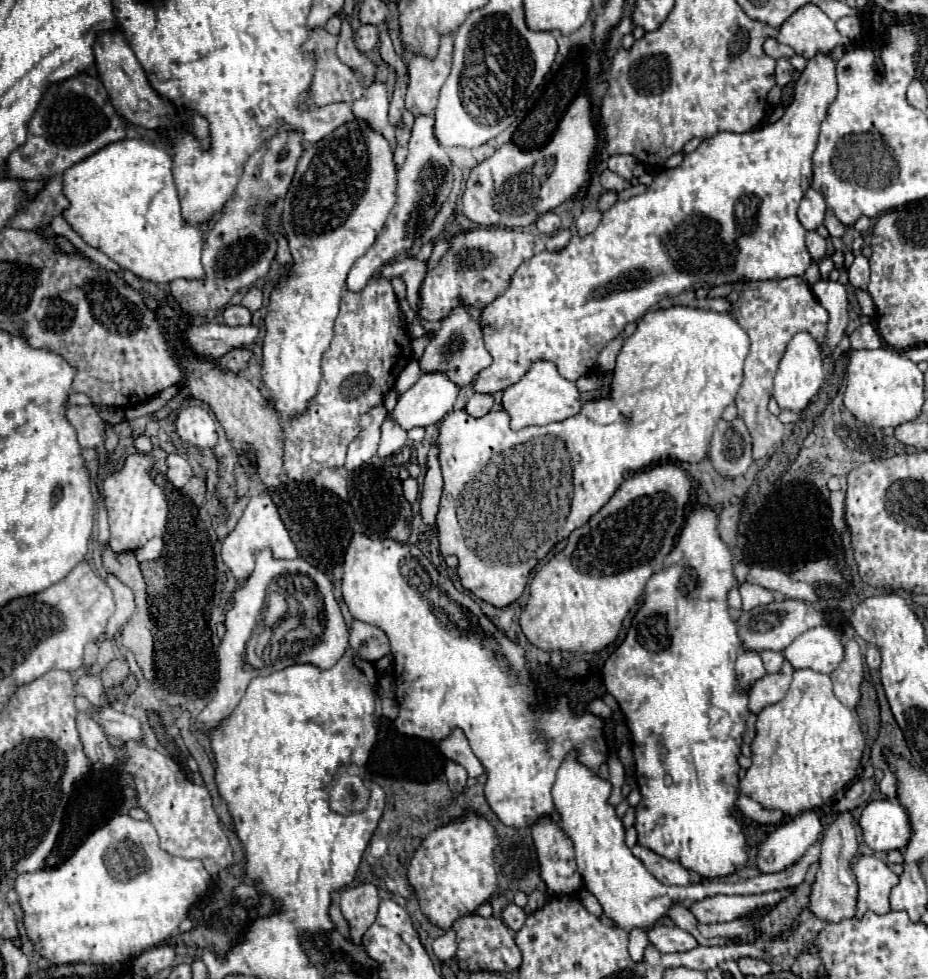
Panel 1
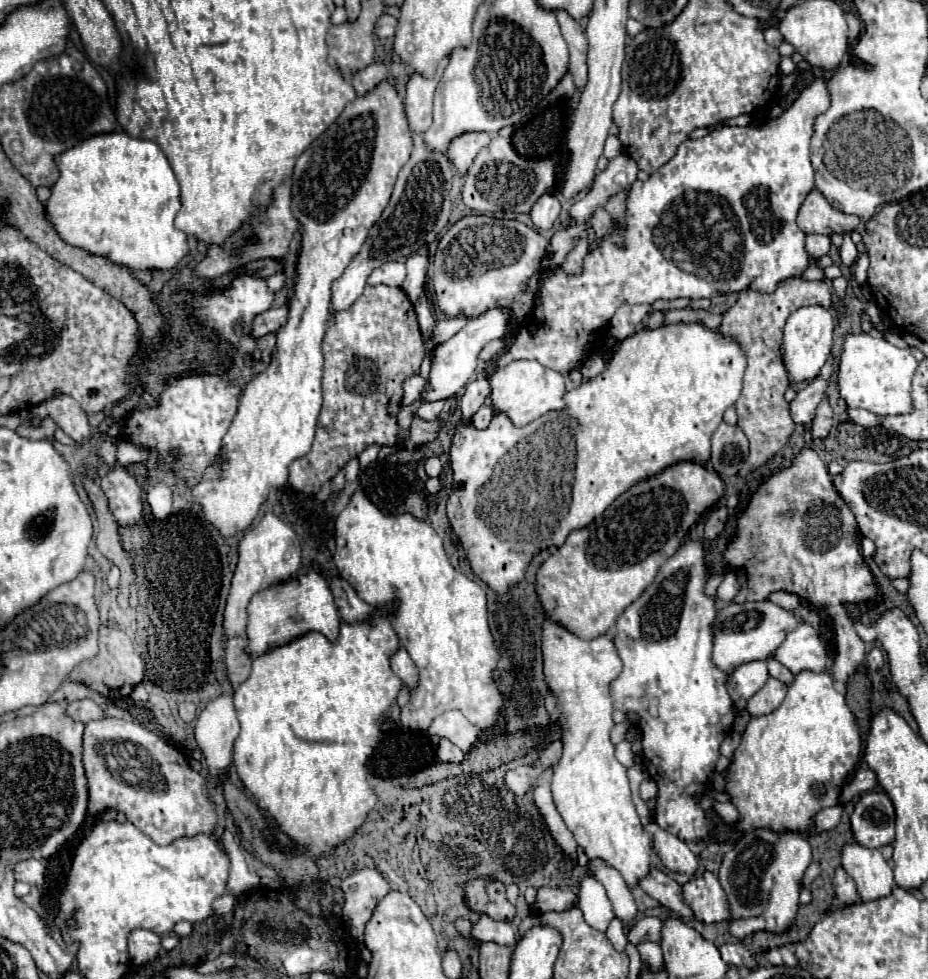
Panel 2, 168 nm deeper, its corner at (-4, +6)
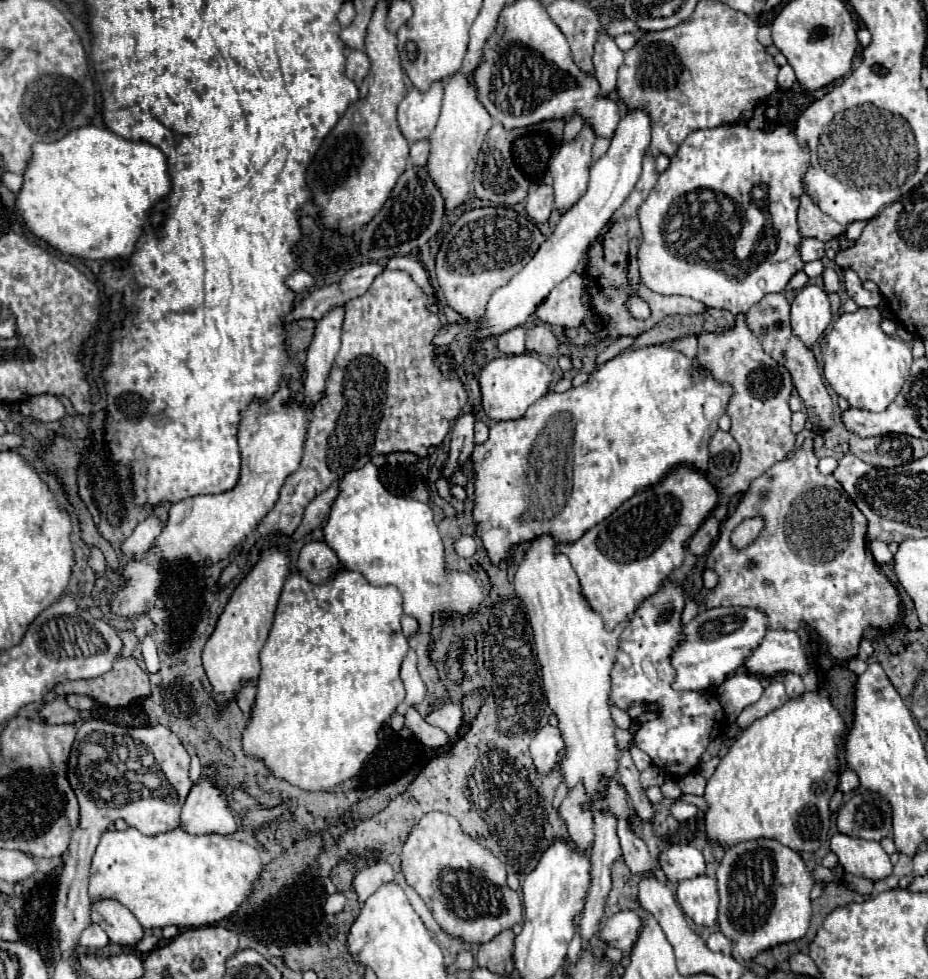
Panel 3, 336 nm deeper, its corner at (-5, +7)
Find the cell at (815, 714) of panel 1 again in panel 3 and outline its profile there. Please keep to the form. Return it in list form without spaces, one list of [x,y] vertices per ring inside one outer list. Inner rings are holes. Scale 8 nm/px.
[[[805,691],[751,723],[707,781],[707,837],[723,847],[767,837],[799,853],[817,851],[829,833],[829,801],[839,783],[837,753],[845,733],[841,713],[821,691]]]

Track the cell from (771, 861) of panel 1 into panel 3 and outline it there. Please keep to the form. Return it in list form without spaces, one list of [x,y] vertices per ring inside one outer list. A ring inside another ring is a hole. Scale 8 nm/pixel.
[[[753,839],[729,847],[723,855],[723,861],[717,869],[719,881],[719,927],[725,937],[731,937],[735,945],[735,959],[753,959],[759,951],[801,939],[807,933],[811,919],[811,901],[809,893],[815,885],[813,873],[807,869],[803,857],[781,845],[775,839]]]

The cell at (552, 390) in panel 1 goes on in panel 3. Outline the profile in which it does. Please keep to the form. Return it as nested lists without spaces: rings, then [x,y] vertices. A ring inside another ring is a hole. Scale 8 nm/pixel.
[[[523,353],[499,357],[485,365],[479,375],[479,383],[483,399],[481,403],[487,417],[491,417],[493,421],[517,421],[525,417],[525,411],[549,391],[549,387],[553,385],[553,373],[545,363],[541,363],[537,355]]]

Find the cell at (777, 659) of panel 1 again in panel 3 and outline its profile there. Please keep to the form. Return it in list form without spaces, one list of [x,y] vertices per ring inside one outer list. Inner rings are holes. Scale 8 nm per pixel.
[[[785,673],[783,675],[783,685],[785,685],[789,697],[799,697],[799,693],[805,691],[803,679],[799,675],[795,675],[795,673]]]

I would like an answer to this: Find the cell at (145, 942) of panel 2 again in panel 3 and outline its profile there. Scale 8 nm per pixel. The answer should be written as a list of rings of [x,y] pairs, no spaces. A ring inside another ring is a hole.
[[[97,901],[91,905],[93,923],[99,923],[111,943],[133,947],[143,939],[143,927],[135,915],[117,901]]]

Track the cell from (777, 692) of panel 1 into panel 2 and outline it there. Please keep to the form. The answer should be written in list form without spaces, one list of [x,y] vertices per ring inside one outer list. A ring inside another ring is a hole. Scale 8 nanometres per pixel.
[[[768,678],[764,688],[748,700],[748,706],[746,706],[748,714],[754,718],[760,714],[774,712],[782,704],[786,692],[788,692],[788,686],[784,682],[780,682],[776,678]]]

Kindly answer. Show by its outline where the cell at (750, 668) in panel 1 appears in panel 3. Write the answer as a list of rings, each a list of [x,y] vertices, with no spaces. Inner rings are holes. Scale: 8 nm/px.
[[[737,671],[735,675],[727,677],[717,687],[719,703],[723,705],[723,709],[725,709],[725,713],[727,713],[729,719],[739,717],[739,713],[747,705],[759,701],[761,693],[763,693],[761,679],[757,675],[753,675],[753,673],[747,673],[747,671]]]

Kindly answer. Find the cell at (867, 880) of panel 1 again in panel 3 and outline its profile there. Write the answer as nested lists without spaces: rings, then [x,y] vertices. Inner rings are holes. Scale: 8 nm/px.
[[[837,833],[831,837],[831,851],[839,857],[847,873],[875,883],[887,879],[893,871],[889,855],[877,841],[863,841]]]

